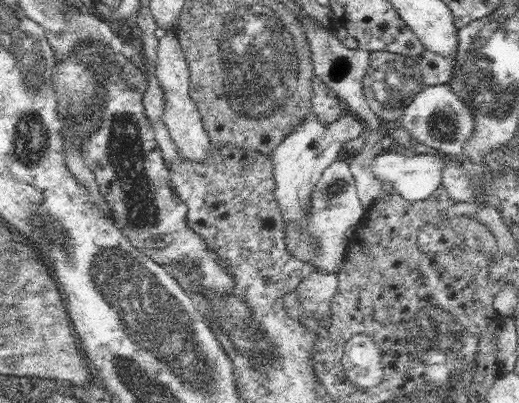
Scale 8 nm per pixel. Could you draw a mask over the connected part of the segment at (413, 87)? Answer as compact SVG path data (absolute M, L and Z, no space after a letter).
M388 50L374 51L370 55L370 65L363 79L364 95L380 121L396 121L422 87L422 70L415 58Z

